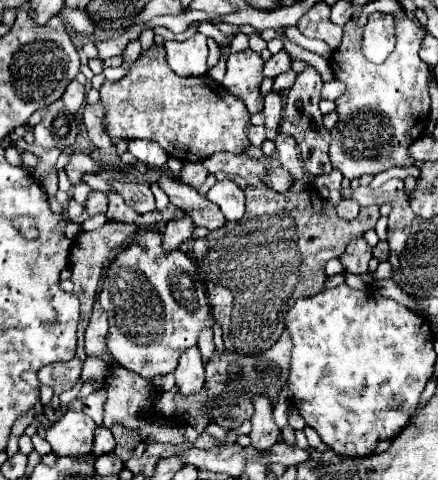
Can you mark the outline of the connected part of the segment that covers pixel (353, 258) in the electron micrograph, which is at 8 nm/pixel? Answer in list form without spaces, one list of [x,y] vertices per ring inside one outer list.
[[[358,238],[352,244],[348,244],[340,262],[350,274],[366,274],[370,258],[372,258],[372,248],[366,244],[364,238]]]

